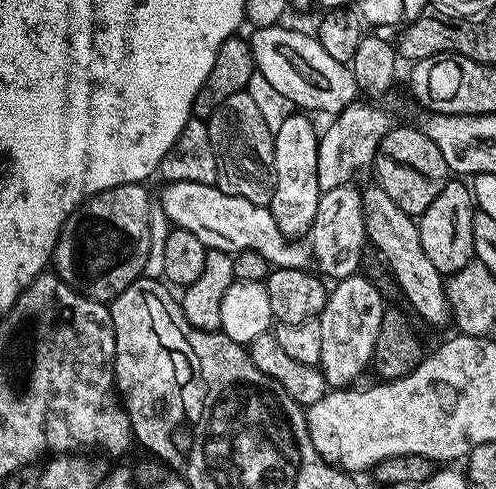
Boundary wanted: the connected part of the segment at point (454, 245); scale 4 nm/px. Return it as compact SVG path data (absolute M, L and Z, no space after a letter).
M450 181L442 189L442 193L438 193L434 201L430 201L430 209L426 209L418 216L422 249L426 249L426 257L430 257L434 269L438 269L441 275L450 276L473 262L476 254L474 249L476 212L469 184L464 181Z

